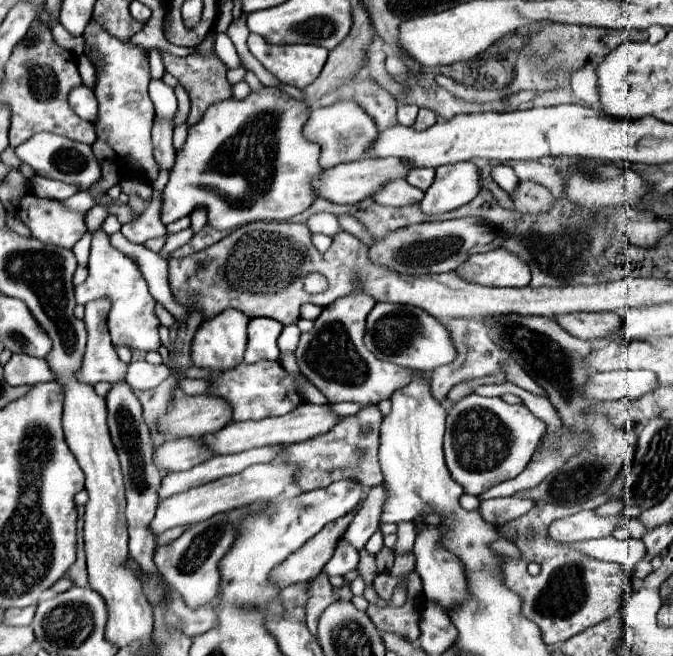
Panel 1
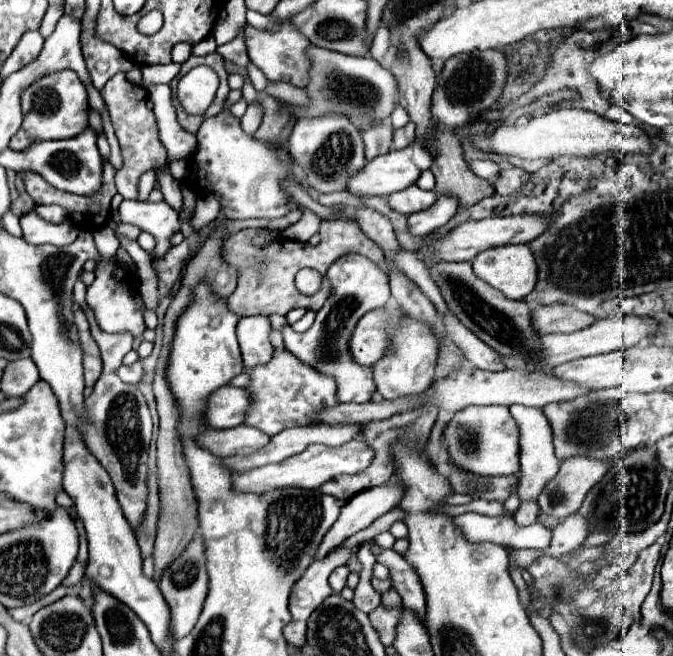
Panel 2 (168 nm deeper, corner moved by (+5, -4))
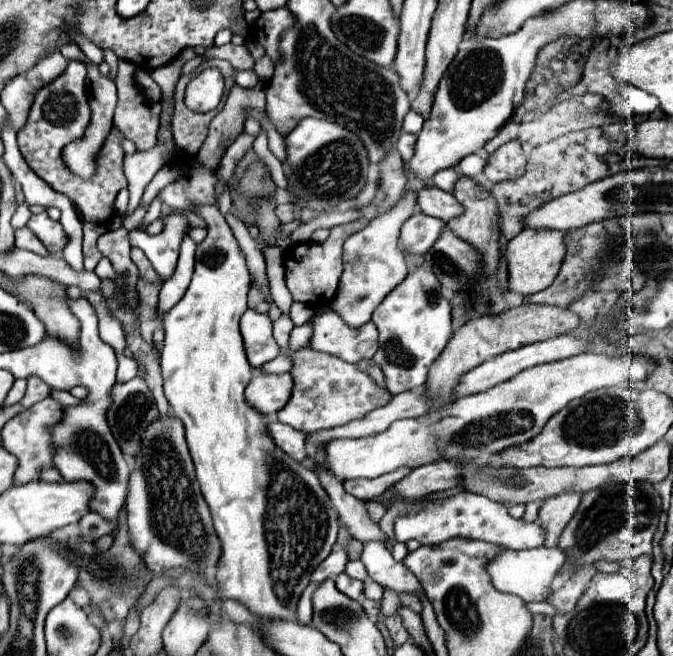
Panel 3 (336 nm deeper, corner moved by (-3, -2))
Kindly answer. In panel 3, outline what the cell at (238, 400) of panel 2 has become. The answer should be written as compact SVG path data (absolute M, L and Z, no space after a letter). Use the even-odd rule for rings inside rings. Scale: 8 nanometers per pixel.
M288 373L282 375L256 375L248 383L244 395L248 405L252 405L258 413L274 415L278 409L286 405L292 393L292 377Z

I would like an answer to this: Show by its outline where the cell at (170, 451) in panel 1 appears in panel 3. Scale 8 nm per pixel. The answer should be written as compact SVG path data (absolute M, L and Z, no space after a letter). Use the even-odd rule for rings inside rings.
M272 421L272 423L268 423L268 435L272 437L272 441L276 441L276 447L280 447L284 453L292 455L296 461L302 461L308 457L306 443L304 443L306 433L296 431L284 423Z

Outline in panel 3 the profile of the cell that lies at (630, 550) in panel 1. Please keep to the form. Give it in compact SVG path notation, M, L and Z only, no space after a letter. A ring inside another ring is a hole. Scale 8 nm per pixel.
M460 491L452 497L436 499L436 501L424 501L424 511L412 517L398 517L394 523L396 541L408 541L418 539L422 545L436 545L452 537L464 537L464 539L480 539L498 543L506 549L532 549L544 545L544 527L540 527L538 521L528 523L522 519L514 519L504 503L490 501L488 497L474 495L468 491Z

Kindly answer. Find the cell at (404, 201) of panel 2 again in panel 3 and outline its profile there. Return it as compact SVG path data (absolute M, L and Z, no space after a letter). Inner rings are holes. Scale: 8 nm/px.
M422 187L416 191L416 197L418 197L418 207L424 215L450 221L452 217L458 217L462 213L462 205L454 199L454 195L438 187Z

